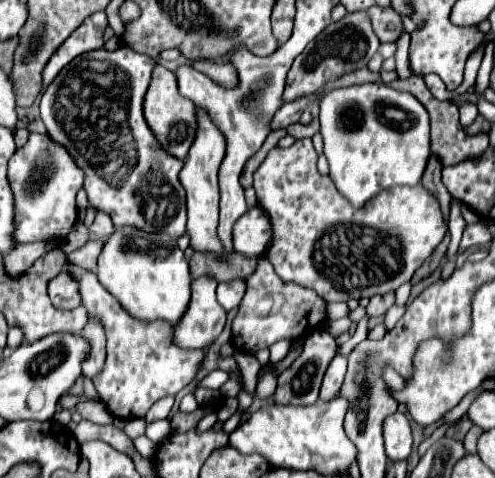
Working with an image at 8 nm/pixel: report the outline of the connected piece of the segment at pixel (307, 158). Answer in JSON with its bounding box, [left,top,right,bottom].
[254,139,448,301]

